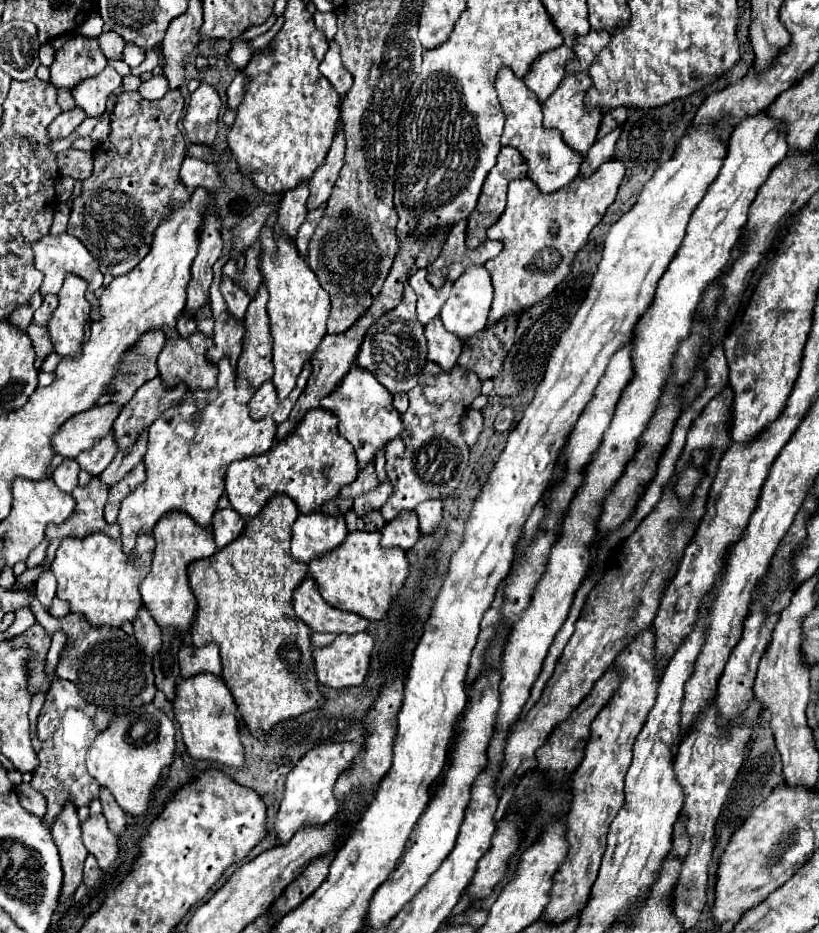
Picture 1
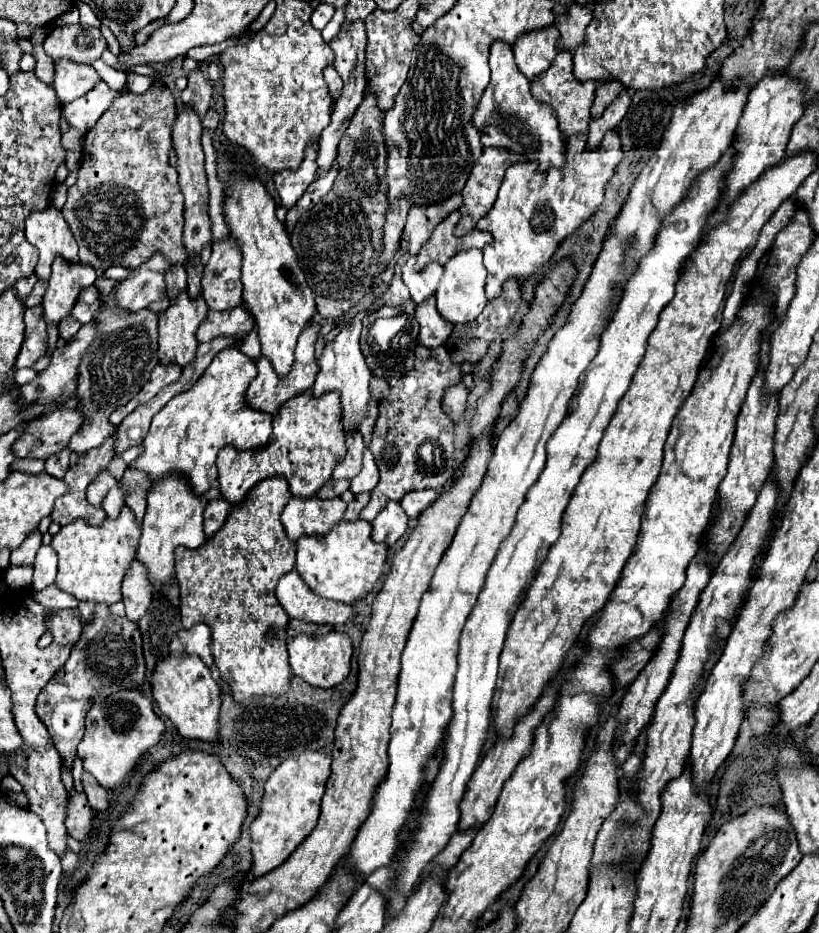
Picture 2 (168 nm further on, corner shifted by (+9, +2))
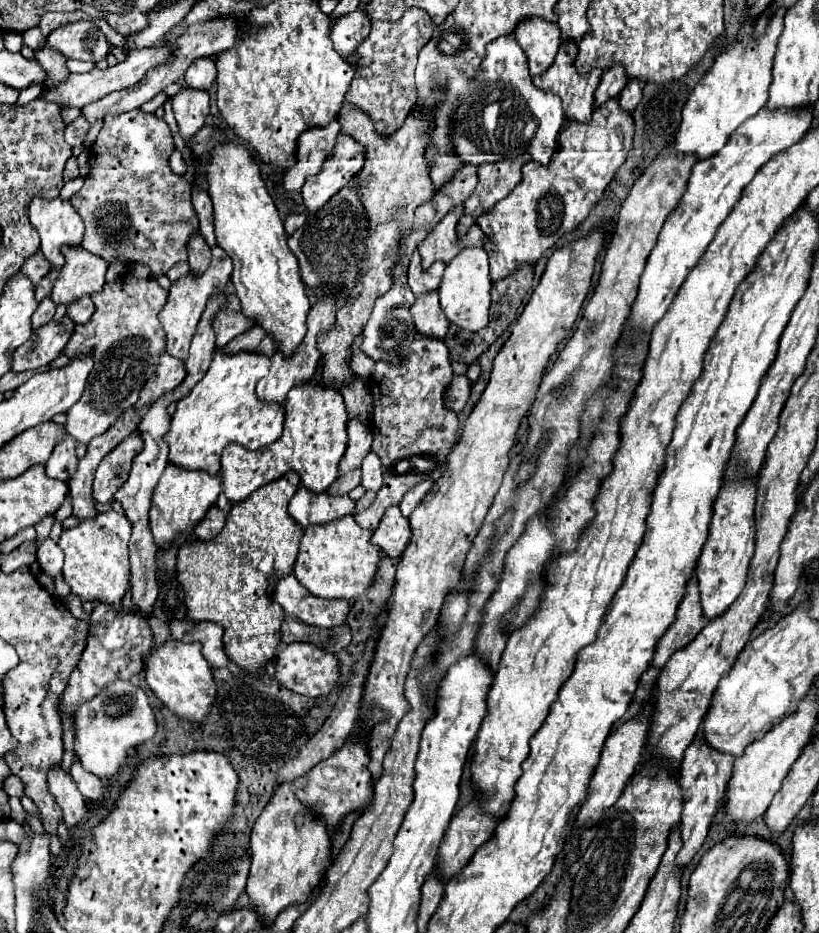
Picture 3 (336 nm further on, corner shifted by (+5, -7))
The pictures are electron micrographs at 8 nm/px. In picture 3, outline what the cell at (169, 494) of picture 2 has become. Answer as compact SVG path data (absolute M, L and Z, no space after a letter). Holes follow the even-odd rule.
M169 462L151 496L149 518L151 518L151 532L157 546L167 546L177 538L185 538L193 534L193 526L207 514L211 504L217 502L219 494L221 494L219 476L211 476L201 470L183 470Z

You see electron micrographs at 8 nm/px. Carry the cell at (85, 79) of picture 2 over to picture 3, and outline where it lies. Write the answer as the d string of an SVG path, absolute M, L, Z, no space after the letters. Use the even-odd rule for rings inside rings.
M47 42L35 50L35 60L41 64L41 66L47 66L47 70L51 70L51 74L55 74L55 78L51 78L51 82L47 82L47 86L53 86L55 82L63 82L63 78L69 74L67 66L65 66L65 56L51 48Z

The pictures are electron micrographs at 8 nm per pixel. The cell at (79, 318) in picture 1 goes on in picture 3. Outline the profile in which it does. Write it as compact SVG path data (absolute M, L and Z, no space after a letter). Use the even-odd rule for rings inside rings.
M83 246L63 248L65 266L61 268L51 298L55 304L71 304L83 294L93 294L103 290L105 272L109 262L87 252Z

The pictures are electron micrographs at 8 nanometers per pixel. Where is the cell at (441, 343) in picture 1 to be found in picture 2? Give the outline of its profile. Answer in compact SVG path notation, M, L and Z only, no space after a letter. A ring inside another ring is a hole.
M435 299L425 301L423 305L419 305L417 313L415 313L421 331L419 331L419 343L427 349L437 349L441 345L445 345L447 337L453 331L453 325L443 321L443 317L439 317L439 311L435 309Z

